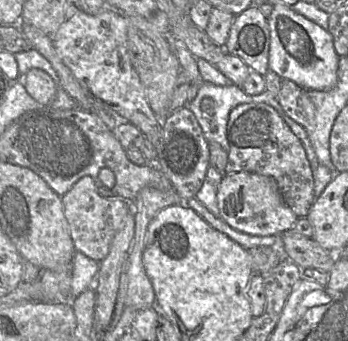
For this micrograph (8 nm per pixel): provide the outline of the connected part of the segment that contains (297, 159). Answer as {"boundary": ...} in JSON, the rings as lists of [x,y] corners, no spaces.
{"boundary":[[[244,103],[234,107],[227,123],[227,173],[248,171],[273,177],[284,202],[300,218],[306,217],[314,202],[314,174],[301,141],[265,103]]]}

